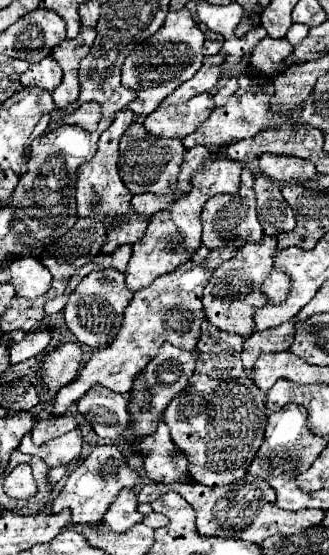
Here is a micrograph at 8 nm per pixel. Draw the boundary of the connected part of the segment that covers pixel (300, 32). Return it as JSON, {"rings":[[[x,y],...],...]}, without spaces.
{"rings":[[[293,24],[291,28],[289,28],[289,32],[287,32],[287,40],[293,44],[293,46],[297,46],[297,44],[301,44],[301,40],[309,34],[309,26],[307,24]]]}

